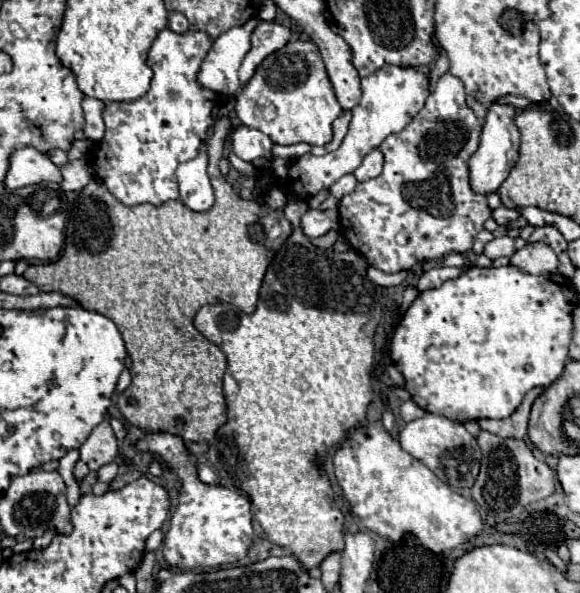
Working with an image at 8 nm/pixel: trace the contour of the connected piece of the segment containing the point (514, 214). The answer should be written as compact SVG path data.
M499 206L493 210L493 218L499 226L509 226L511 222L515 222L519 218L519 210L511 210L511 208L505 208L505 206Z

